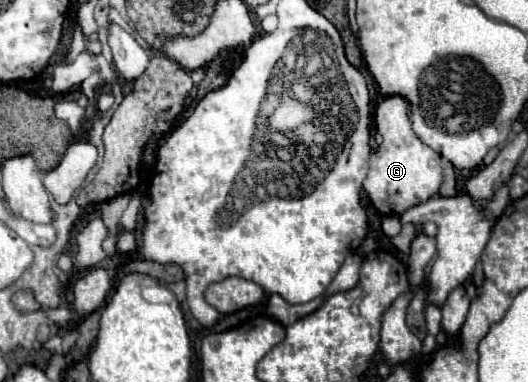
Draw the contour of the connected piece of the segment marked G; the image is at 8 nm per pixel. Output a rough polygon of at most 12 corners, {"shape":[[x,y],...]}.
{"shape":[[408,102],[375,109],[382,144],[364,190],[380,214],[424,204],[442,162],[410,126]]}

